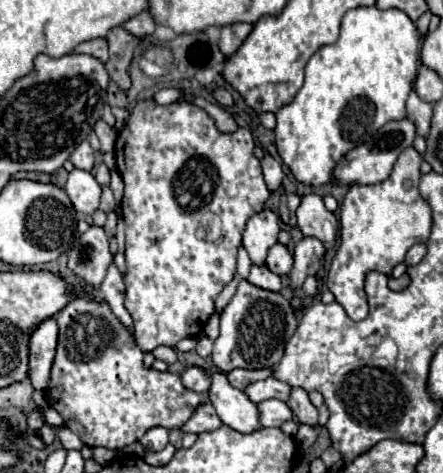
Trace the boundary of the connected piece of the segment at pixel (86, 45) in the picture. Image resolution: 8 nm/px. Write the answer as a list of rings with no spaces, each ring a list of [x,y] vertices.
[[[94,38],[94,40],[82,42],[80,46],[74,48],[74,52],[82,52],[82,54],[96,56],[96,58],[100,58],[102,62],[108,62],[108,58],[110,58],[110,52],[108,52],[108,40],[106,40],[106,38]]]

